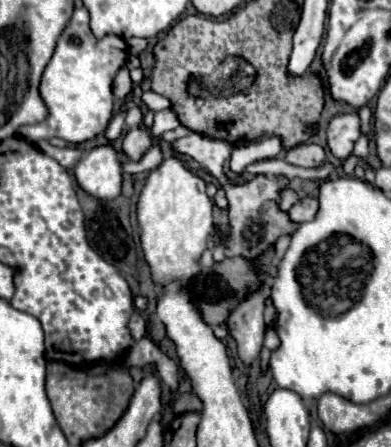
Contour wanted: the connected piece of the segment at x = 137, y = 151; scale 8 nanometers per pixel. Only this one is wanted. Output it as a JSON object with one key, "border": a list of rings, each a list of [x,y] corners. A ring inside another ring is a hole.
{"border":[[[129,128],[125,138],[123,138],[123,152],[125,152],[125,156],[129,160],[137,162],[145,154],[145,148],[151,146],[151,140],[153,140],[153,136],[149,132],[139,132],[137,128]],[[143,136],[145,136],[145,142],[143,142]]]}

